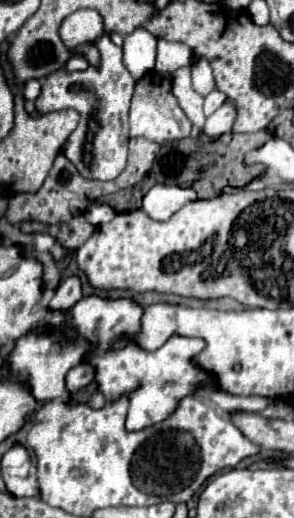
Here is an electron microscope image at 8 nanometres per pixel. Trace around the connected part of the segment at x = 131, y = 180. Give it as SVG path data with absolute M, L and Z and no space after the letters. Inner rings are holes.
M145 137L129 139L129 161L127 161L127 167L125 167L123 175L119 175L115 181L111 181L109 185L105 183L105 193L109 193L109 191L115 193L119 189L137 185L145 177L145 173L151 169L157 151L159 151L159 145L149 141L149 139L145 139Z

